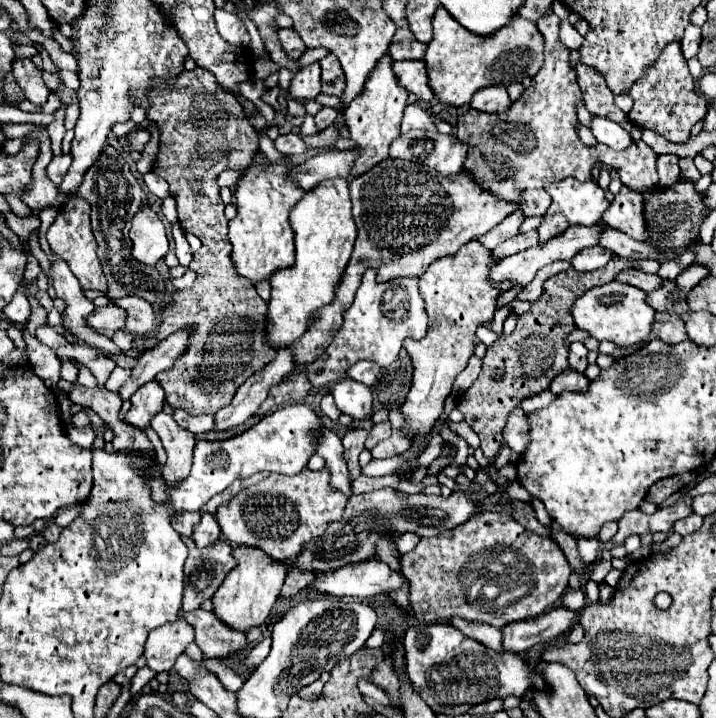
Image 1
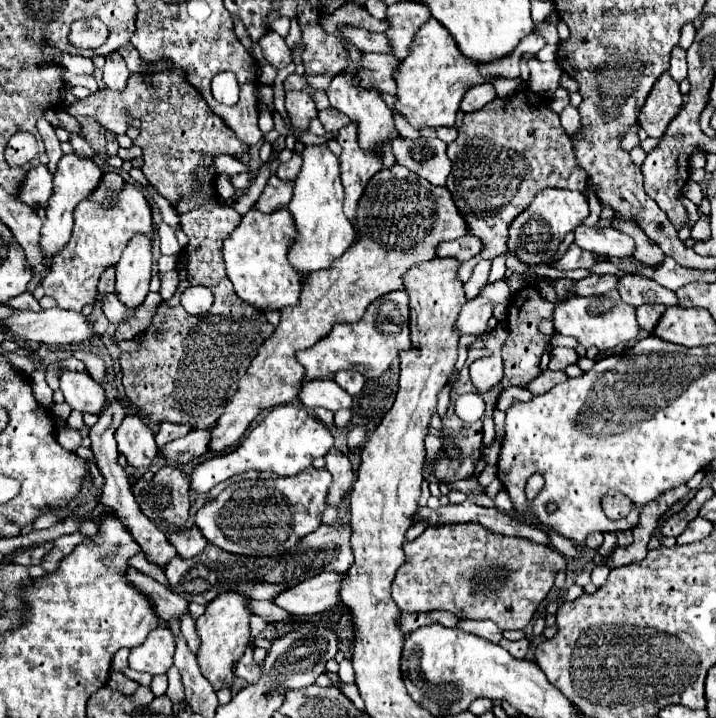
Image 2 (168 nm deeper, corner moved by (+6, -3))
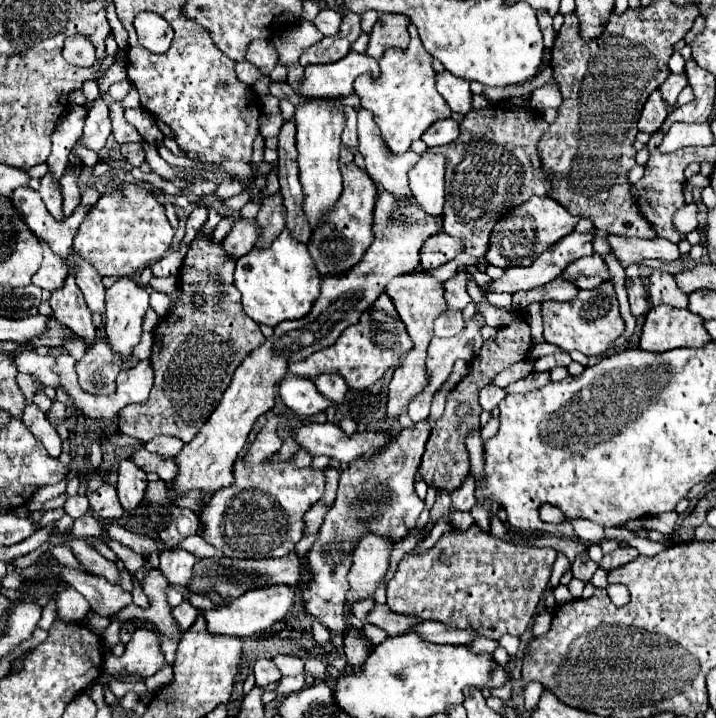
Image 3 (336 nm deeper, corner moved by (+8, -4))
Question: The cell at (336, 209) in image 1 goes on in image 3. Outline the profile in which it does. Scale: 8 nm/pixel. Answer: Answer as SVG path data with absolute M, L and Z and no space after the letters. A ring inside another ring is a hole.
M326 98L324 102L308 100L296 108L296 148L298 148L298 166L300 182L304 188L304 212L310 220L310 226L318 226L324 212L328 212L340 192L342 192L342 174L340 174L340 148L342 148L342 130L344 130L344 104L338 98Z

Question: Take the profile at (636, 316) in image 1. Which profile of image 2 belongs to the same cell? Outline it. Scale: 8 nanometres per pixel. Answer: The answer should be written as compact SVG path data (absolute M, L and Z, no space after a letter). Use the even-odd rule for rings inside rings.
M612 289L606 295L594 295L594 297L572 297L564 303L560 303L554 311L554 329L562 335L576 337L582 347L598 347L600 351L610 351L618 347L620 343L632 341L638 337L640 329L636 323L636 309L632 305L626 305L618 293L618 289Z

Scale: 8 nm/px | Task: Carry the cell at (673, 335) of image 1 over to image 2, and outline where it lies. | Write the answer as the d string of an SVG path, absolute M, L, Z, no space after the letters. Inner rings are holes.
M642 305L636 309L636 315L638 315L638 325L646 331L646 333L654 333L662 313L666 311L666 307L662 305Z

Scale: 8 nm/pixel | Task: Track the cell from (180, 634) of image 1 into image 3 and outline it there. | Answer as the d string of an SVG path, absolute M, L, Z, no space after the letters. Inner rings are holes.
M138 628L132 634L132 640L126 644L126 652L116 658L114 654L106 654L102 662L102 670L116 678L142 676L148 678L162 670L166 664L164 654L160 650L158 634L146 628Z

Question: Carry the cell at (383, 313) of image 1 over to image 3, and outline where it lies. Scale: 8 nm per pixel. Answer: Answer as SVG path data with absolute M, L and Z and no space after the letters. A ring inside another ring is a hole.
M380 294L378 300L360 316L358 324L348 326L340 334L336 344L308 356L306 360L292 362L290 374L310 378L310 380L314 380L320 374L340 374L346 380L348 388L364 390L372 386L376 380L380 380L388 368L396 368L412 346L414 344L402 320L398 318L398 312L392 306L392 300L386 294Z

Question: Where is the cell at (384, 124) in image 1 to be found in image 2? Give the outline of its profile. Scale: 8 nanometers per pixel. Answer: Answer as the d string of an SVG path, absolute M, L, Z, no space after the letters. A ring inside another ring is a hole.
M354 121L338 131L336 141L342 147L340 153L340 177L344 185L344 213L354 223L354 205L366 187L366 181L382 169L382 159L374 153L366 153L358 143L358 127Z

